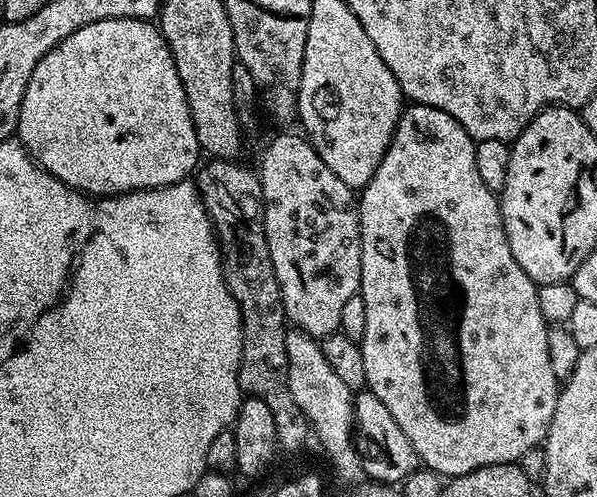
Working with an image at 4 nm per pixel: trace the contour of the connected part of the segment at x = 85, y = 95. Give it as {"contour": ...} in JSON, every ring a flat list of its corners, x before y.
{"contour":[[108,18,100,22,92,22,88,26,80,26,80,30,76,30,76,34,68,34,68,38,64,38,52,50,48,50,48,54,44,54,44,58,40,58,40,62,36,62,36,70,32,70,32,78,28,78,28,86,24,90,24,98,20,106,20,118,18,119,18,131,16,133,17,139,21,140,26,151,30,153,30,157,34,159,35,164,39,168,44,169,48,174,55,176,60,182,64,182,75,192,81,192,85,195,95,198,104,196,123,196,126,192,139,192,145,188,163,188,164,186,172,186,176,182,187,179,199,167,200,149,198,146,198,139,196,138,196,126,192,122,192,114,188,106,188,98,184,94,184,86,180,82,180,74,176,74,176,62,170,53,170,47,166,39,162,37,162,30,157,23,148,20,133,20,132,18]]}

